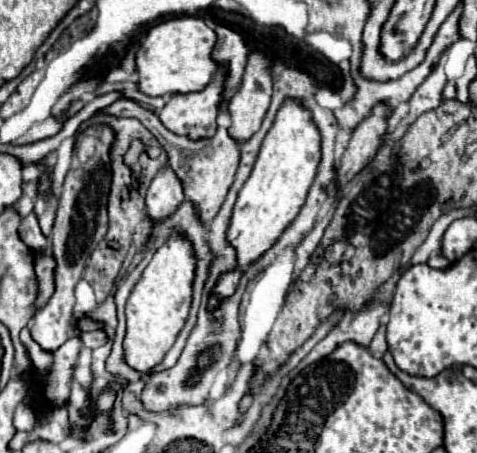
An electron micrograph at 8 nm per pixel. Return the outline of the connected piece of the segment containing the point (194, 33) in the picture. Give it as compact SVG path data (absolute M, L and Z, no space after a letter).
M180 16L180 18L172 18L172 20L156 24L148 32L146 40L142 42L142 46L136 54L136 70L140 76L140 80L138 80L140 92L144 92L148 96L166 96L166 94L186 94L186 92L196 92L196 90L206 88L206 84L210 84L210 80L218 68L212 60L214 44L216 44L216 34L200 18Z

